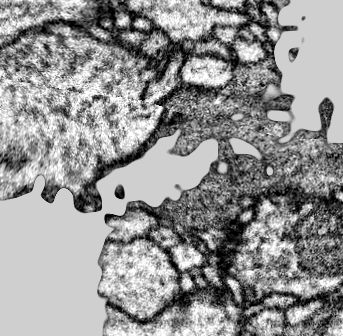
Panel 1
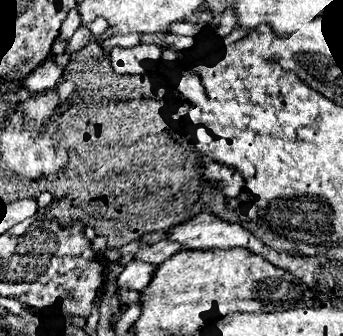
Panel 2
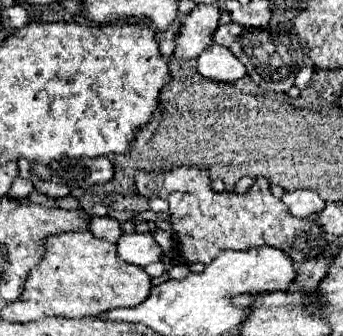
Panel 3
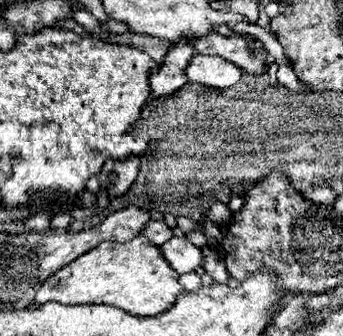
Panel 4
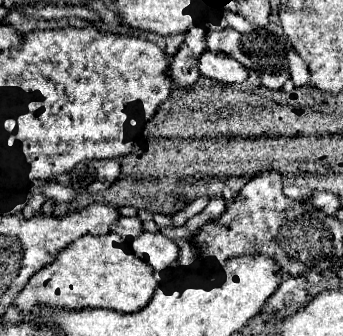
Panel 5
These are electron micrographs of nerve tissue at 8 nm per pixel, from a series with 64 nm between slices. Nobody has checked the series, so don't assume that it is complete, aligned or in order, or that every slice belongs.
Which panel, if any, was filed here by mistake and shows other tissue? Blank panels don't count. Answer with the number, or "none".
none

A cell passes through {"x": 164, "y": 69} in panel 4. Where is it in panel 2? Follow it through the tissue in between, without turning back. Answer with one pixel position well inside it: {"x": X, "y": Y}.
{"x": 189, "y": 86}

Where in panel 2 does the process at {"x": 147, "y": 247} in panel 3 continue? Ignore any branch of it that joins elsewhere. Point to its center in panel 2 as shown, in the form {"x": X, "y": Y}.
{"x": 136, "y": 275}

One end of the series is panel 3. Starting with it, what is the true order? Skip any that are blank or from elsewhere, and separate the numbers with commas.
3, 5, 4, 1, 2

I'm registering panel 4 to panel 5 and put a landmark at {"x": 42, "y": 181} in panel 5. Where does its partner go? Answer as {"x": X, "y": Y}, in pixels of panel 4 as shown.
{"x": 61, "y": 183}

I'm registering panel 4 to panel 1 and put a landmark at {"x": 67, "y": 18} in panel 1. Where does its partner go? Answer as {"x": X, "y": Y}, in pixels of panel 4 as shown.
{"x": 65, "y": 24}

